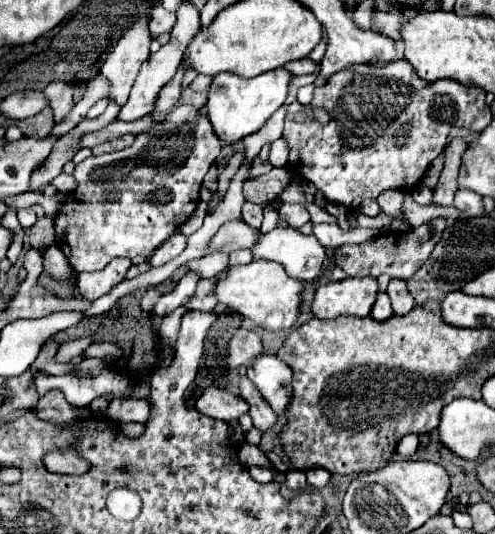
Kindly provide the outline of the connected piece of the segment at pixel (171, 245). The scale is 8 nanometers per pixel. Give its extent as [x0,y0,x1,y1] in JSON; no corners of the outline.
[152,232,188,268]

